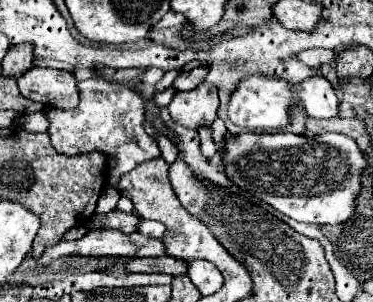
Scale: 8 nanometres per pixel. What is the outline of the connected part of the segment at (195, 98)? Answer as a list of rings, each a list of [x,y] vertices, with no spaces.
[[[202,83],[192,91],[178,91],[168,105],[168,111],[176,123],[198,131],[200,127],[214,123],[218,103],[216,89]]]

